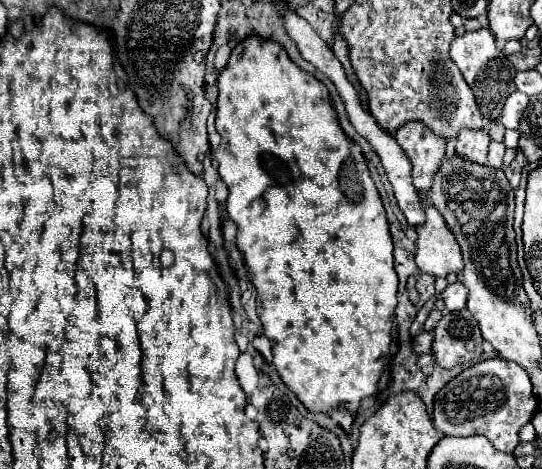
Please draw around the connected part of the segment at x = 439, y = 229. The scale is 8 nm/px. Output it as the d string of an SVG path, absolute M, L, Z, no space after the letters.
M434 206L426 208L426 220L416 228L416 266L432 276L446 276L462 270L462 252Z

